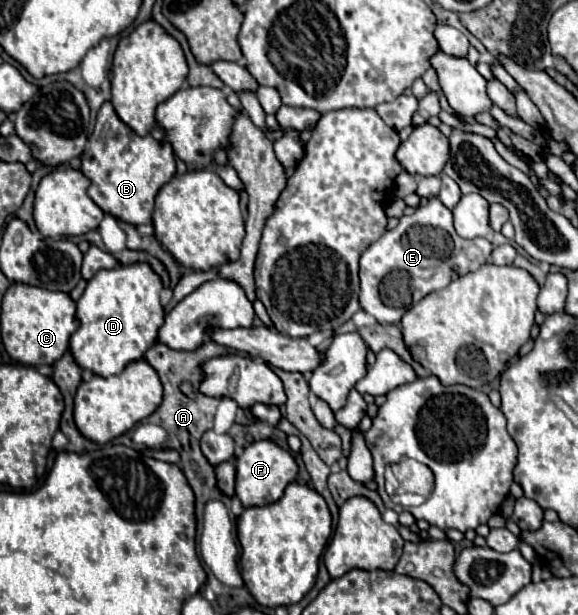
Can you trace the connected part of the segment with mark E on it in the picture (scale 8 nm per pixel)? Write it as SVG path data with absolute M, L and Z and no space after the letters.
M432 198L420 204L414 214L402 216L396 228L384 232L362 254L360 306L380 324L400 324L412 304L490 262L492 250L494 246L486 238L460 238L452 224L452 212L438 198Z

